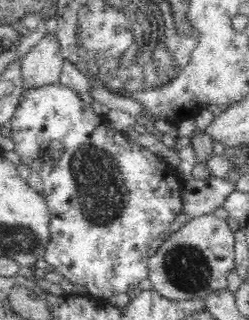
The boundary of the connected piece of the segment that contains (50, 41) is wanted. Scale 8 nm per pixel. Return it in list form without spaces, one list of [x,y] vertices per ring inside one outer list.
[[[56,33],[44,35],[21,61],[21,102],[30,89],[58,83],[64,59]]]

